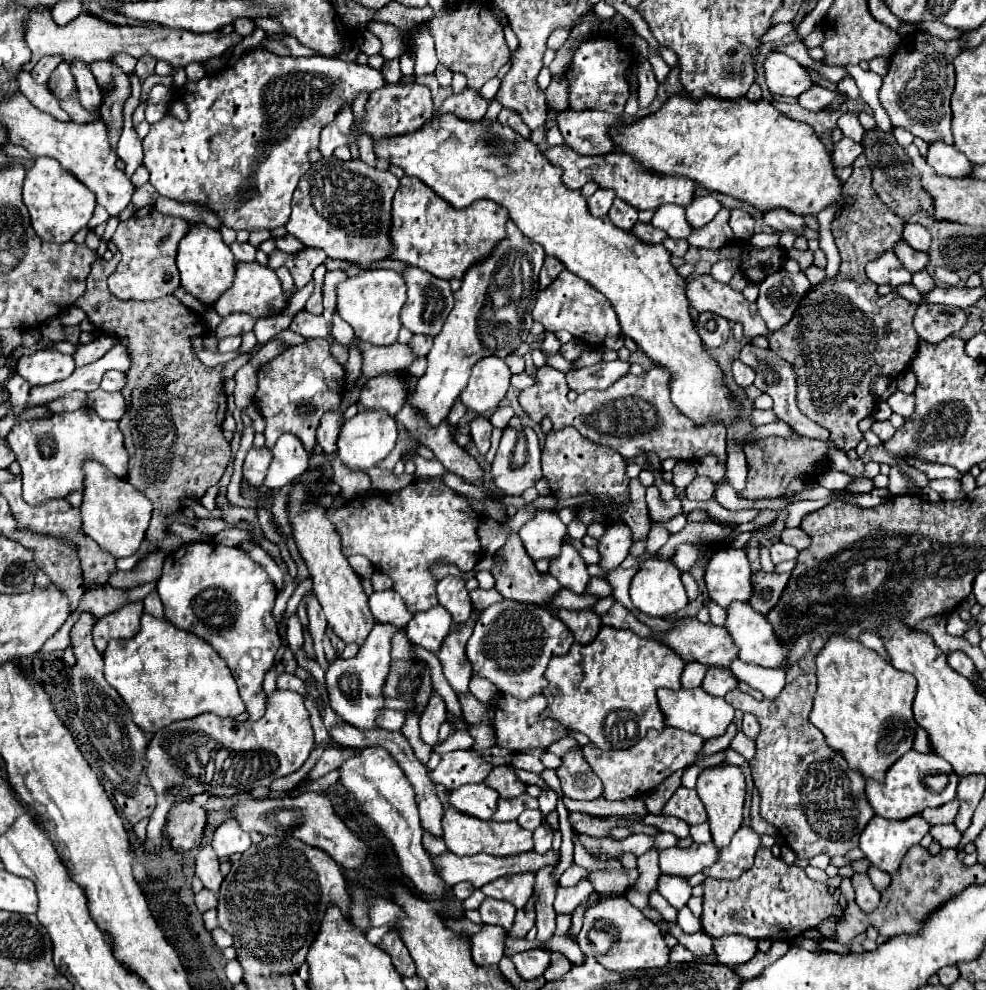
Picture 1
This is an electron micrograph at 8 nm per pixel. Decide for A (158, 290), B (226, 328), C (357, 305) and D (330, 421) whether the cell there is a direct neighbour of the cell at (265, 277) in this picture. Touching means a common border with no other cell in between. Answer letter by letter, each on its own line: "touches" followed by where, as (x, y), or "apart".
A: apart
B: touches (241, 312)
C: apart
D: apart

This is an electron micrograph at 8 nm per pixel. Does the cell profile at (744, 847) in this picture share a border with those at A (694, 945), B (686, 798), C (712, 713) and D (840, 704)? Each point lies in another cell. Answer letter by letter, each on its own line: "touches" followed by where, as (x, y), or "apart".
A: apart
B: apart
C: apart
D: apart

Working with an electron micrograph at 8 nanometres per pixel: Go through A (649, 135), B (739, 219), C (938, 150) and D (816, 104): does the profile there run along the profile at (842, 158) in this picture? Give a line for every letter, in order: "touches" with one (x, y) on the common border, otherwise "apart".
A: touches (832, 161)
B: apart
C: apart
D: apart

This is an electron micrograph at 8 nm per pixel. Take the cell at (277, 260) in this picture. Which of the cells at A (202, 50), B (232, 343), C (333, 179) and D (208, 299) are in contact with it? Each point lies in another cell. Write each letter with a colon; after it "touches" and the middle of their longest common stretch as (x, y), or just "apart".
A: apart
B: apart
C: touches (318, 248)
D: apart

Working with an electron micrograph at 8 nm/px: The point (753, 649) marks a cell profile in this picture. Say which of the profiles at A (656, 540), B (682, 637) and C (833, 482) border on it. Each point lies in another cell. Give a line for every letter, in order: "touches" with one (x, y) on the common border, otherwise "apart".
A: apart
B: touches (733, 640)
C: apart

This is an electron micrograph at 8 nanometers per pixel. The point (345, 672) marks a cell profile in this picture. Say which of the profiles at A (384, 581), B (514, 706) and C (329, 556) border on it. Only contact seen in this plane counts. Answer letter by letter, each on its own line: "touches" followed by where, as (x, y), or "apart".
A: apart
B: apart
C: touches (368, 635)

